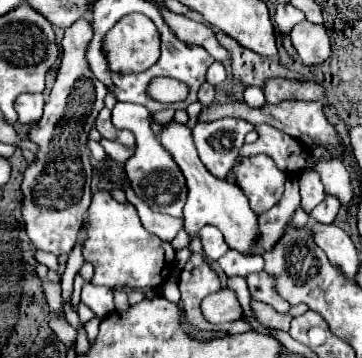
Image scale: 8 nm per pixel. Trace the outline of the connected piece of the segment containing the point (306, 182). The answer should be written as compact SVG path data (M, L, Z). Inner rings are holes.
M305 172L299 178L299 186L301 186L301 208L309 214L325 198L323 184L315 172Z

